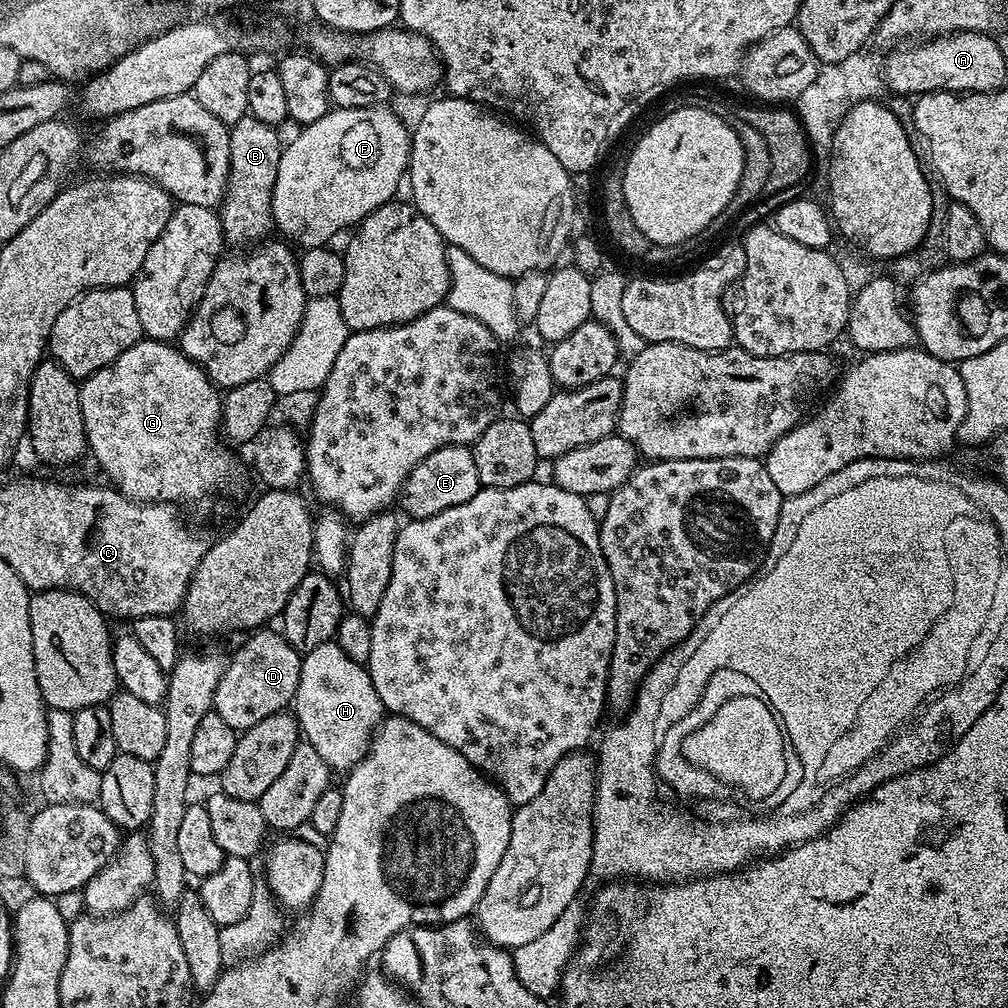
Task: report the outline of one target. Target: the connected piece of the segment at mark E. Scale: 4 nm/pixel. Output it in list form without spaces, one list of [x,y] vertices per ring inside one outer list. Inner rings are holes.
[[[451,444],[442,450],[434,450],[434,454],[422,458],[422,462],[410,470],[400,488],[399,511],[404,511],[408,520],[434,518],[434,514],[442,514],[442,510],[450,510],[450,506],[462,506],[462,502],[470,502],[470,498],[474,498],[481,487],[471,447]]]

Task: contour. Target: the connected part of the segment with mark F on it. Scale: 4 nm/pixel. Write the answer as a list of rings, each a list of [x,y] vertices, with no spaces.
[[[378,104],[366,106],[365,108],[333,107],[322,118],[318,118],[318,122],[310,122],[309,124],[303,125],[303,127],[299,129],[300,133],[298,133],[289,144],[287,141],[287,143],[283,145],[280,153],[280,161],[278,162],[278,178],[276,179],[274,190],[272,191],[272,222],[275,231],[277,233],[279,231],[281,232],[281,234],[279,233],[281,237],[289,236],[289,238],[284,238],[291,241],[293,245],[300,244],[299,247],[301,249],[323,248],[329,242],[332,242],[332,239],[334,239],[343,228],[348,228],[347,230],[355,229],[356,225],[359,224],[361,220],[365,220],[371,212],[378,210],[383,204],[389,203],[389,201],[395,197],[392,195],[395,194],[396,187],[399,186],[400,180],[402,184],[402,181],[405,179],[406,169],[409,165],[410,128],[409,125],[406,126],[400,121],[398,113],[391,112],[390,109],[391,107]]]

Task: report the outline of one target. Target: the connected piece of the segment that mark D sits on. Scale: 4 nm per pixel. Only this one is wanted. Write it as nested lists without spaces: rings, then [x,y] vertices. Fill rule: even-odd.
[[[256,630],[252,636],[224,665],[224,673],[216,687],[216,693],[212,699],[215,712],[226,721],[226,726],[237,730],[243,730],[262,722],[262,718],[270,718],[270,714],[285,711],[295,701],[298,690],[298,678],[300,677],[301,653],[297,652],[290,642],[284,640],[279,631],[264,632],[268,630]]]

